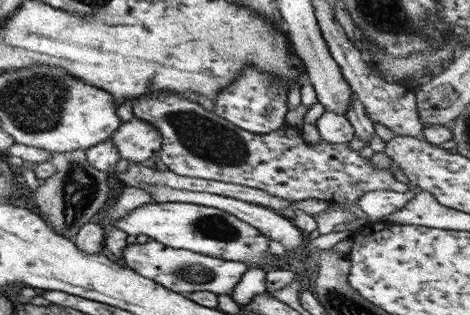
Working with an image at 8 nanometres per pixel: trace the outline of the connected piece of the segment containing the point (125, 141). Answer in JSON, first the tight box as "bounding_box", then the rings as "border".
{"bounding_box":[110,117,161,164],"border":[[[136,117],[121,122],[110,138],[120,159],[130,159],[139,164],[151,163],[161,144],[156,129],[148,121]]]}

